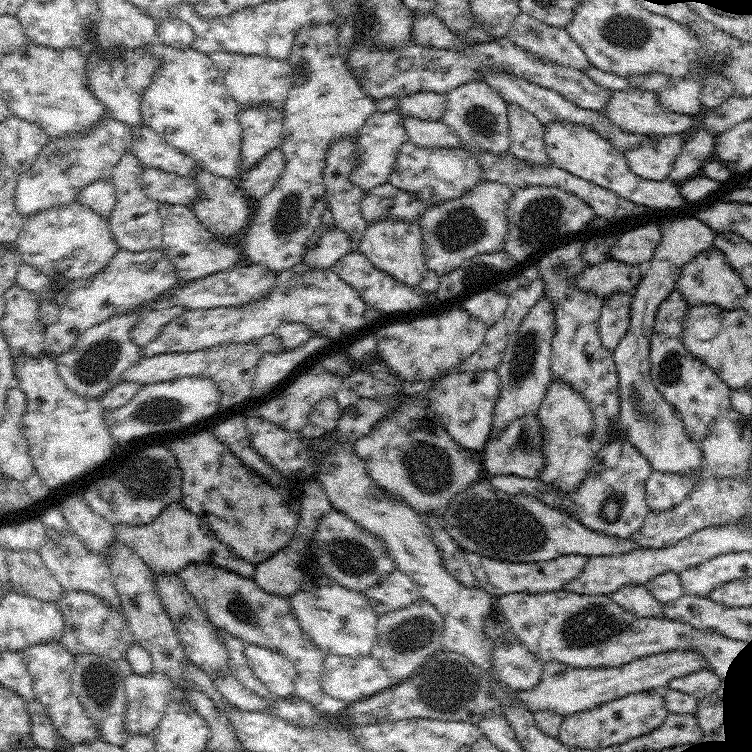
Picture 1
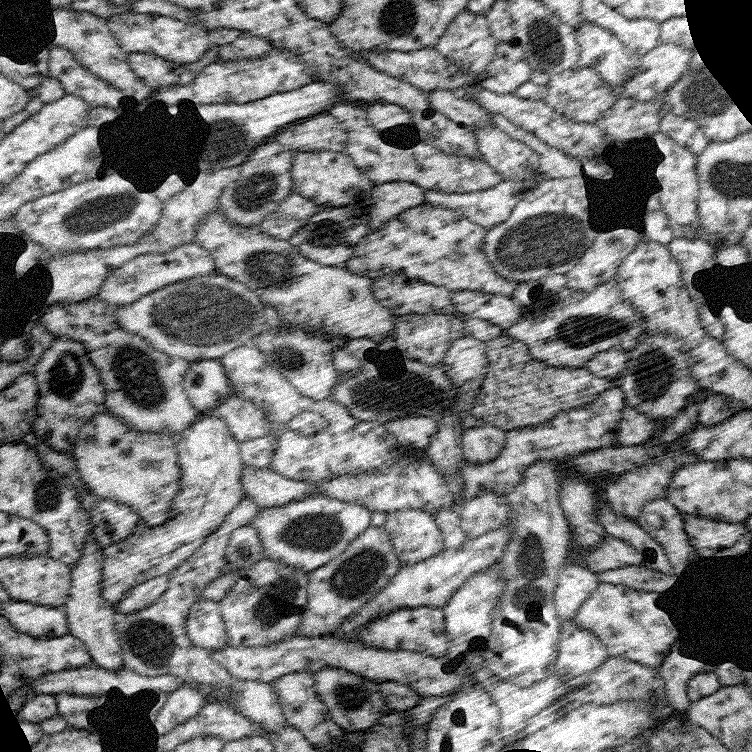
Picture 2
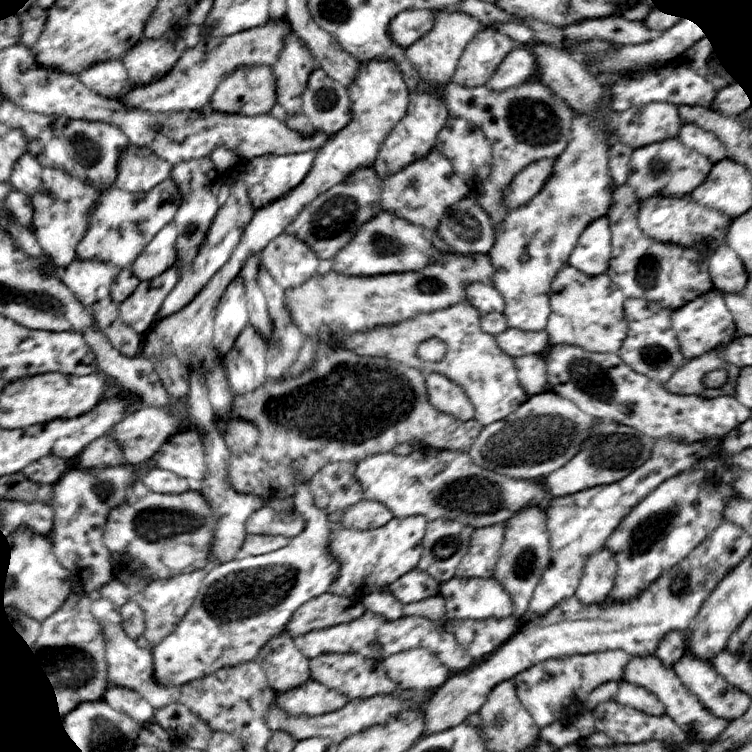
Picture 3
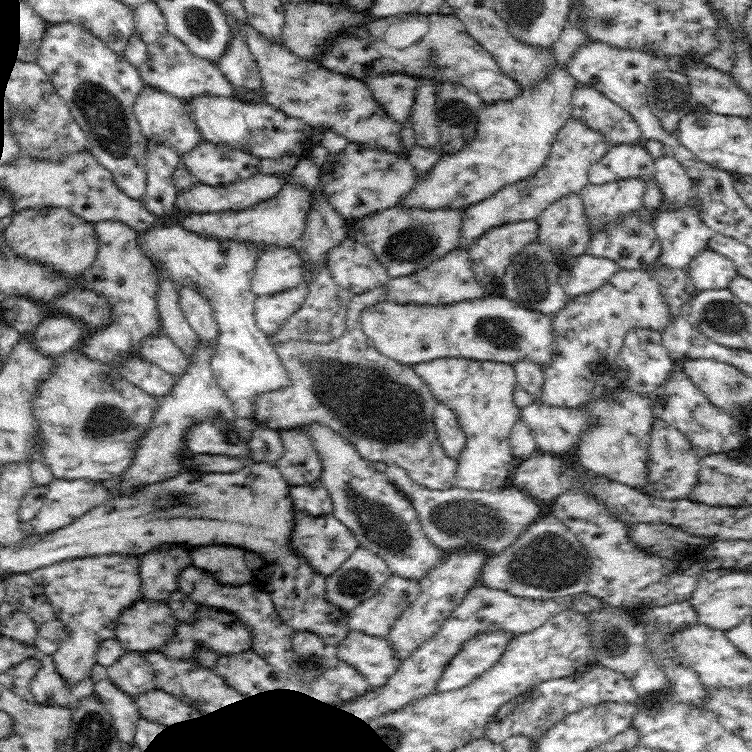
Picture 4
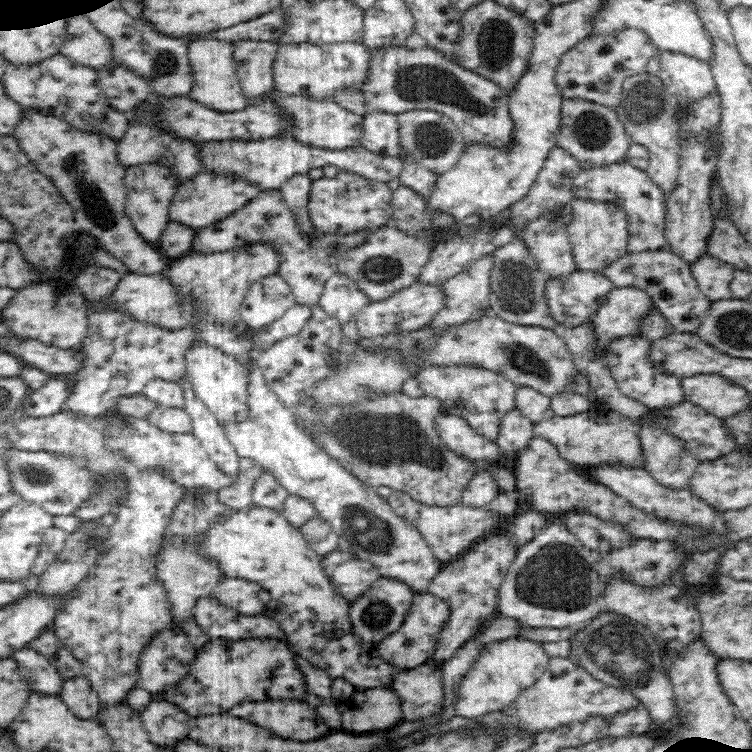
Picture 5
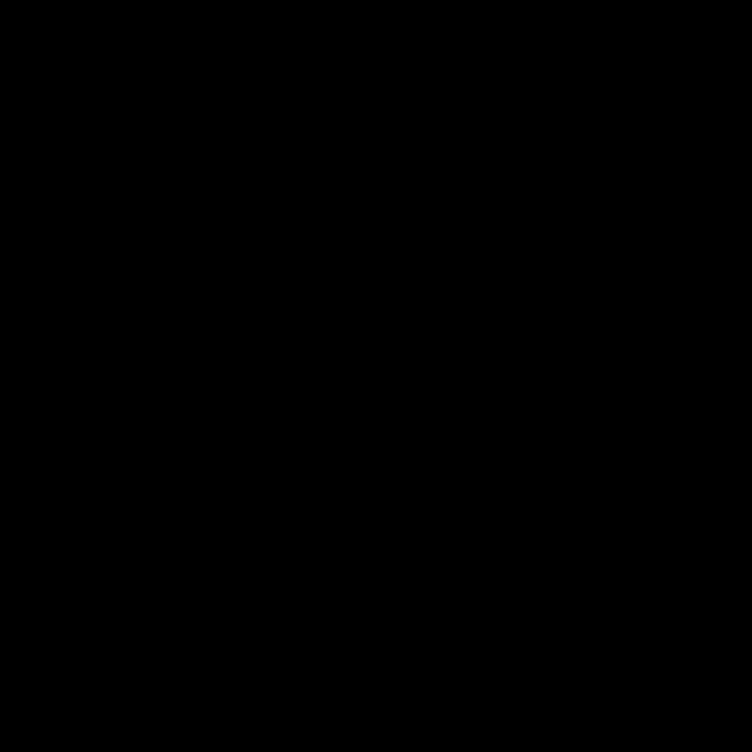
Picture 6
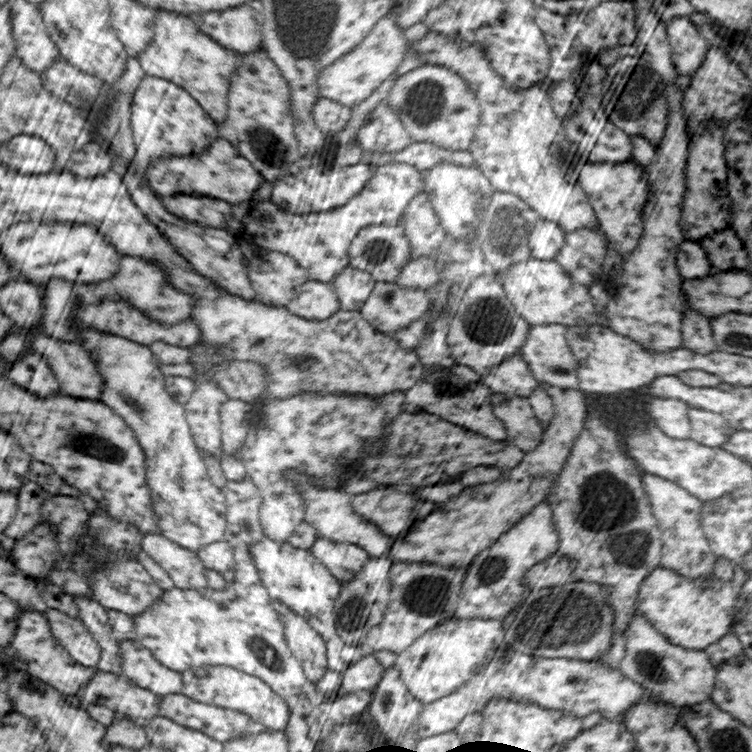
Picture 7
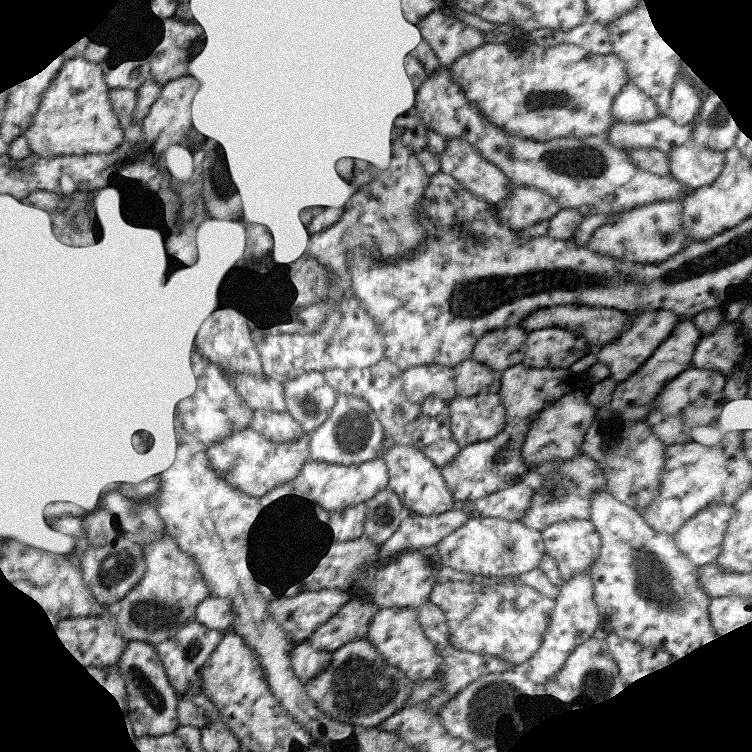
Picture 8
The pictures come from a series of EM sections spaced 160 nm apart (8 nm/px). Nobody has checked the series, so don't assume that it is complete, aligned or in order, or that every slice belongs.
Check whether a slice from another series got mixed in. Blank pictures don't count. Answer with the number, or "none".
none

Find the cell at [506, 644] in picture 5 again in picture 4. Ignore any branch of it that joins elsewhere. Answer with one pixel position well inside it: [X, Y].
[481, 652]

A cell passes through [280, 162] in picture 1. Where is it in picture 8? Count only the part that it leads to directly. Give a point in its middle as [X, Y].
[631, 399]

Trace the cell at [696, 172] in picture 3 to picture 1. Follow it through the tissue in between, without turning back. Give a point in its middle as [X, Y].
[705, 279]

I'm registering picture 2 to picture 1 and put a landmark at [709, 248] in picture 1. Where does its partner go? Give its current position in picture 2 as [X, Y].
[55, 618]

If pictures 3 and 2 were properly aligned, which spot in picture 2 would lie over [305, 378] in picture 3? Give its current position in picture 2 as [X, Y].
[430, 423]

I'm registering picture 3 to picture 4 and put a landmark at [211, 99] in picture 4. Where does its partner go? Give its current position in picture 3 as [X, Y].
[118, 209]

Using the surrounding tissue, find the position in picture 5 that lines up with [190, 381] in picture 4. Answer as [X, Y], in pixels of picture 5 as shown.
[193, 417]

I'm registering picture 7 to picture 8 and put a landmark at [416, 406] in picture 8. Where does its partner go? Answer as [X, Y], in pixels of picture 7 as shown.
[414, 298]

